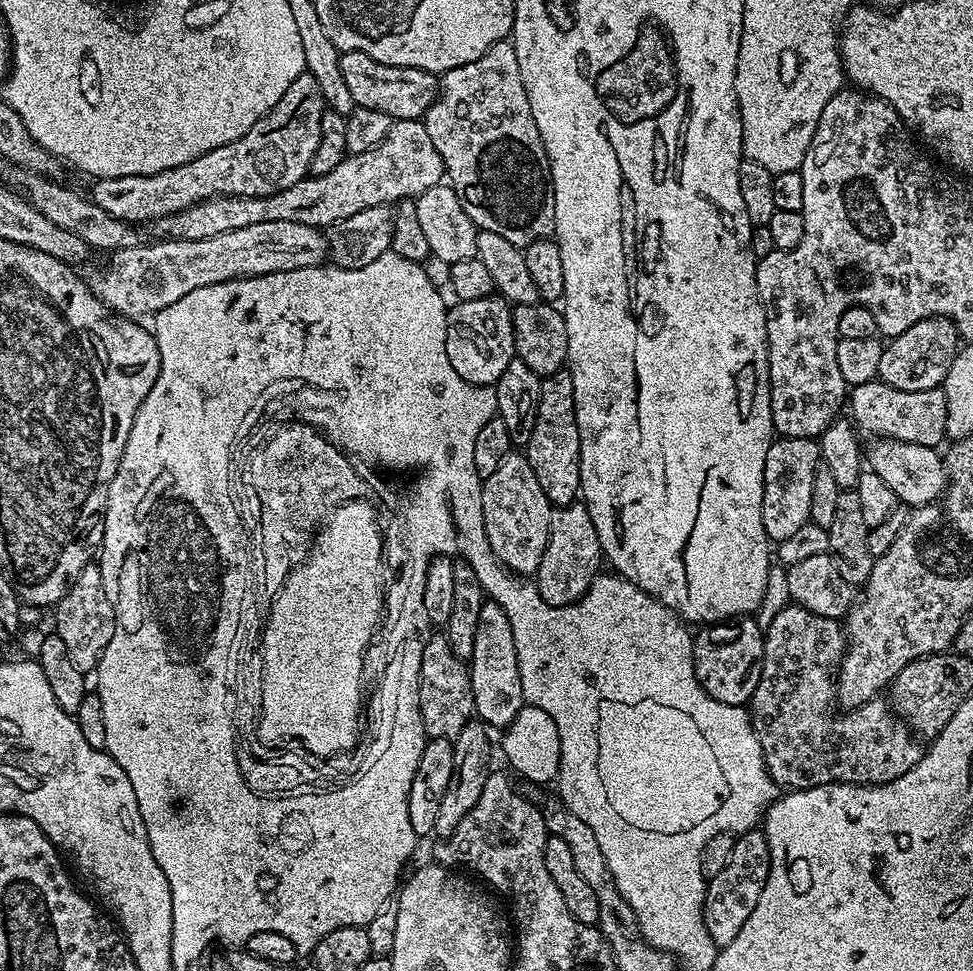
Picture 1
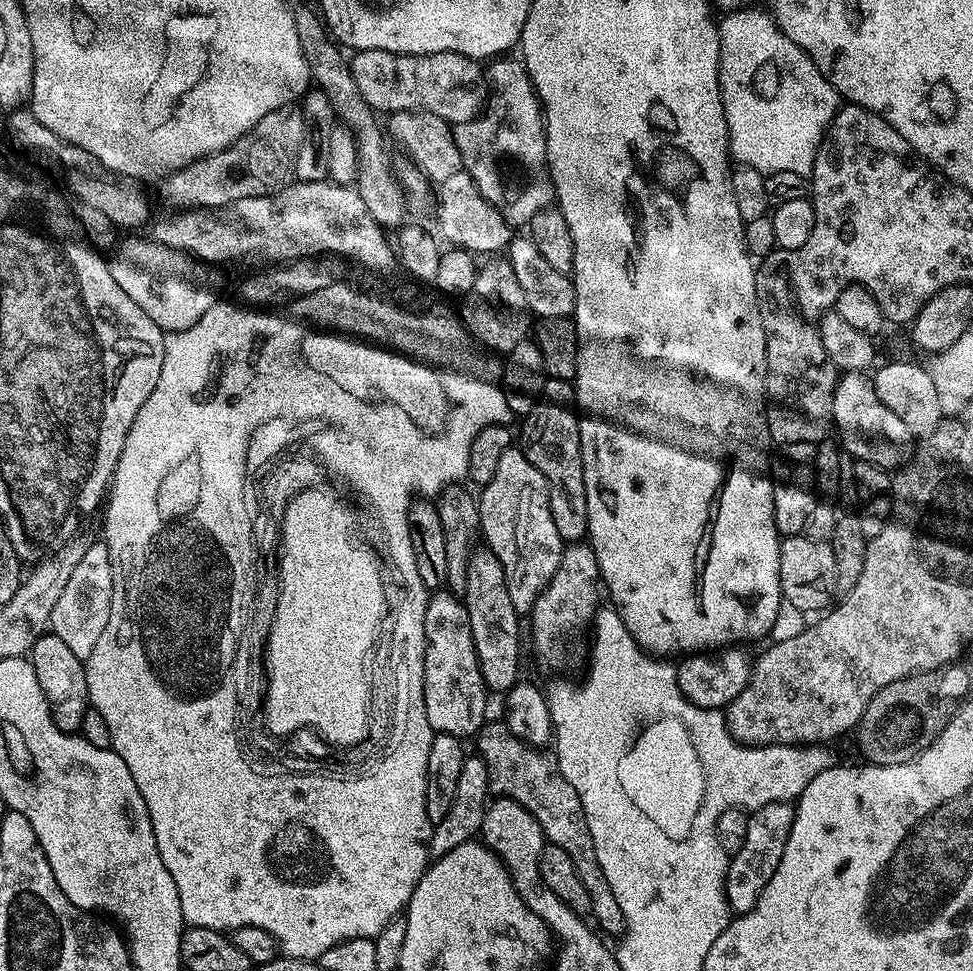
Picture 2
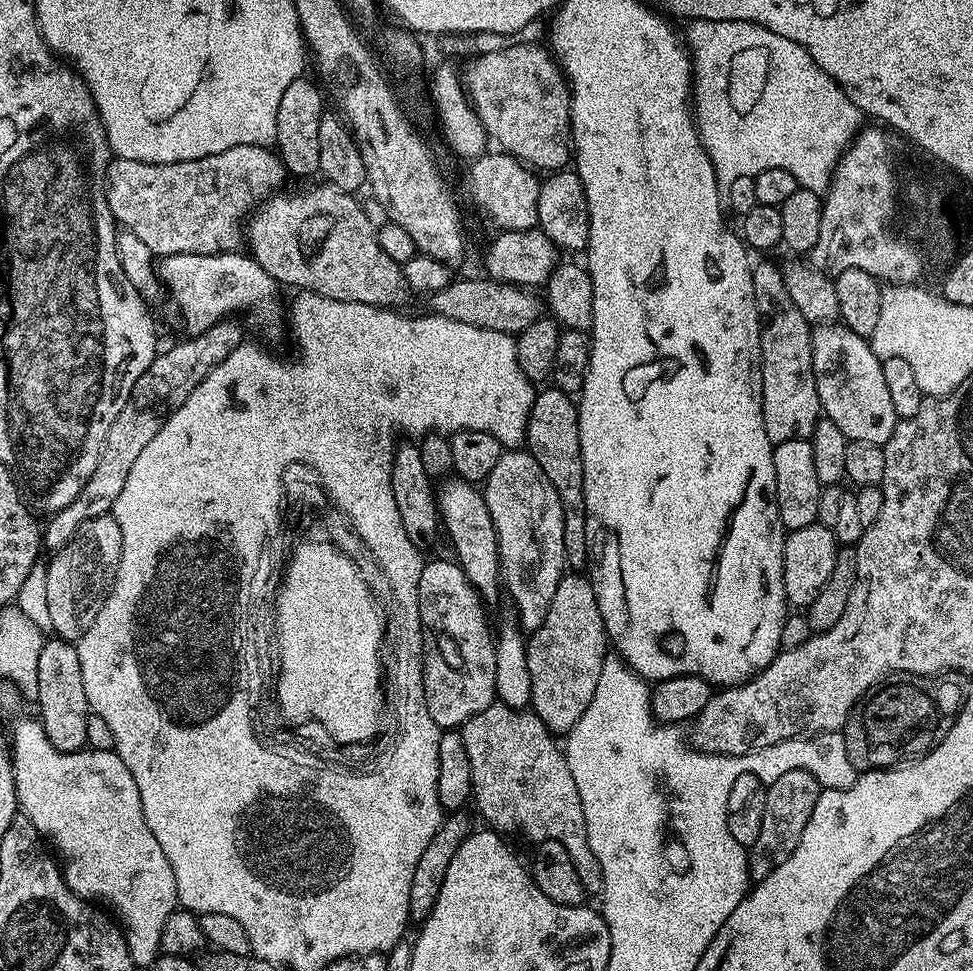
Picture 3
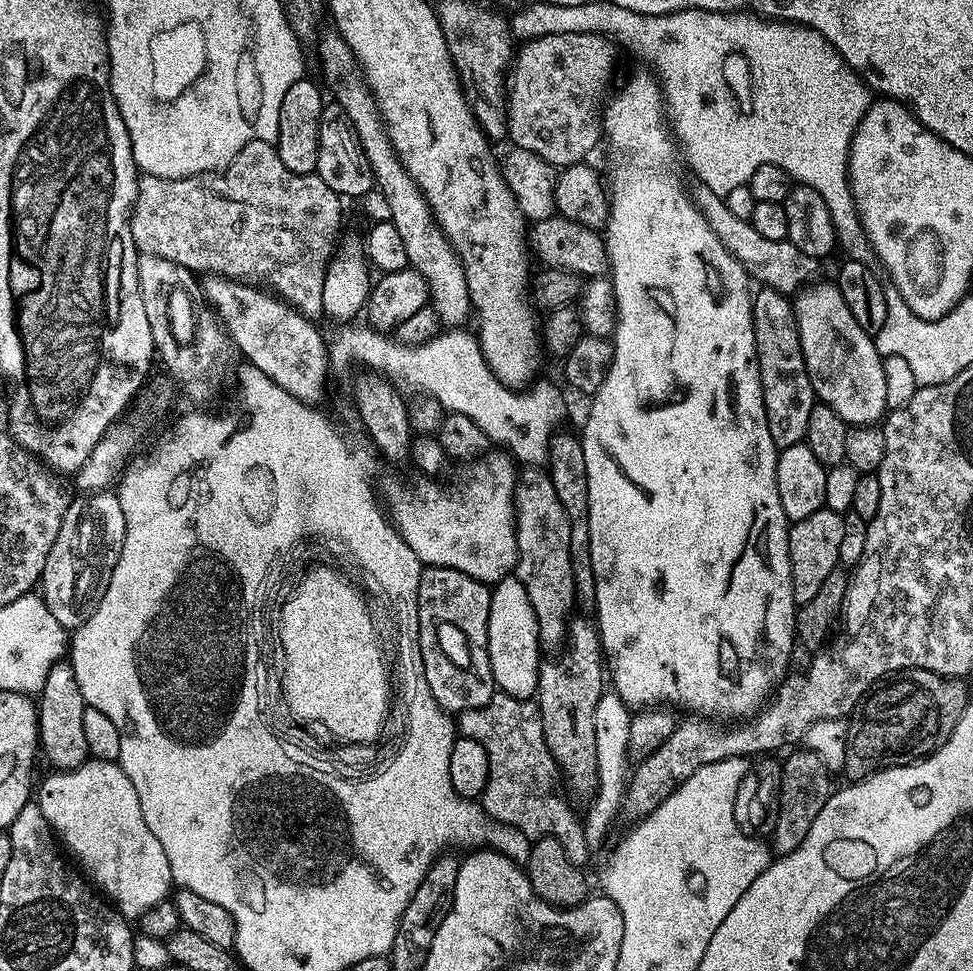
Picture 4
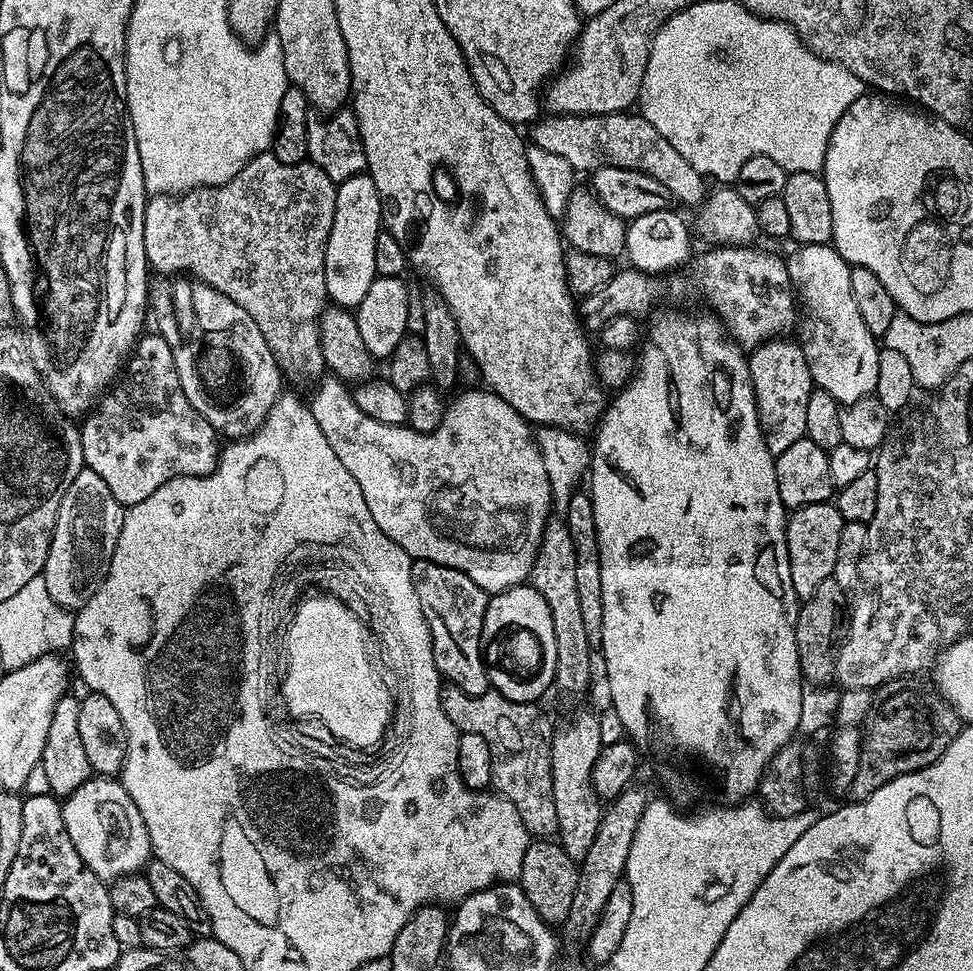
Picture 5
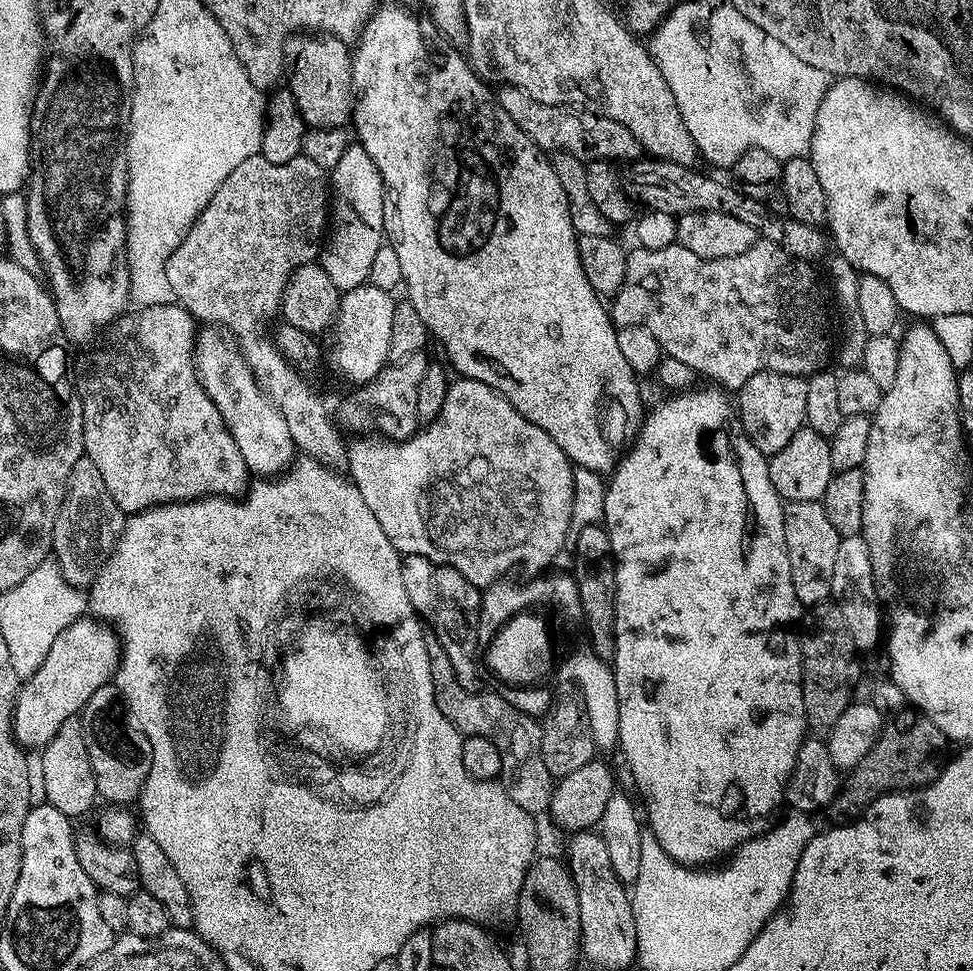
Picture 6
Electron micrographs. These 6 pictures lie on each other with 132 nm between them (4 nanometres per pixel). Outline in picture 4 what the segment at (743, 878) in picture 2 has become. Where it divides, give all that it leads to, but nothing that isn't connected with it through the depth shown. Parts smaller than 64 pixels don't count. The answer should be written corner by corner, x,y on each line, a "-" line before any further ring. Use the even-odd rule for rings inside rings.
800,750
789,751
787,753
789,756
783,757
780,770
780,791
776,801
776,826
774,829
777,853
780,856
790,854
794,850
798,850
798,846
802,846
802,838
806,838
806,830
810,830
811,824
814,823
814,818
818,818
819,812
822,811
822,806
826,806
826,802
834,791
834,783
832,784
831,778
828,777
828,772
830,773
829,765
822,762
820,755
811,750
796,751

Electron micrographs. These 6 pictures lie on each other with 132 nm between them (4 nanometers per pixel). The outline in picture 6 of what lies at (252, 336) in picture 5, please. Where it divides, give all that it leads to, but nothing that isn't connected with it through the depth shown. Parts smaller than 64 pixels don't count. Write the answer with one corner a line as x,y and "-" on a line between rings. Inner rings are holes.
216,326
199,329
196,373
202,390
206,390
210,402
218,406
218,412
222,414
234,442
238,442
238,450
242,450
249,473
260,478
271,478
287,472
298,456
294,438
290,438
290,429
286,427
282,414
278,414
268,393
260,389
240,347
227,331

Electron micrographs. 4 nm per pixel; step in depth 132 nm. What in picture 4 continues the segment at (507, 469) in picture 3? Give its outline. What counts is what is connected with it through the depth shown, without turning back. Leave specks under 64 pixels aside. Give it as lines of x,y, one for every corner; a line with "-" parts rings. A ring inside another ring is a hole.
540,466
521,467
516,477
514,575
522,582
522,586
526,586
530,606
534,606
534,618
538,618
540,651
544,654
556,654
565,647
568,619
573,615
571,612
574,612
576,591
570,562
571,525
566,510
562,510
562,502
558,502
558,494
554,494
554,482
547,471

